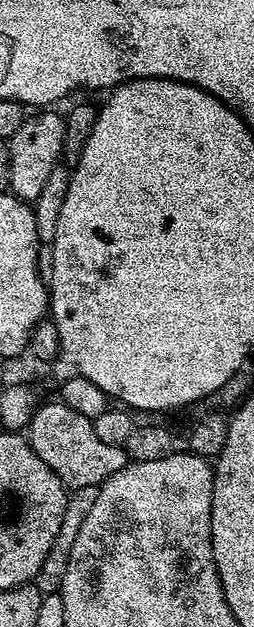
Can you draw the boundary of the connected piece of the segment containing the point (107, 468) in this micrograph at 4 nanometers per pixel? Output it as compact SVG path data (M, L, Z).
M41 402L32 414L32 420L26 428L26 438L32 444L34 453L50 465L52 472L64 482L65 488L99 488L118 469L126 466L126 452L123 446L107 443L96 432L97 424L82 413L70 409L64 402Z

